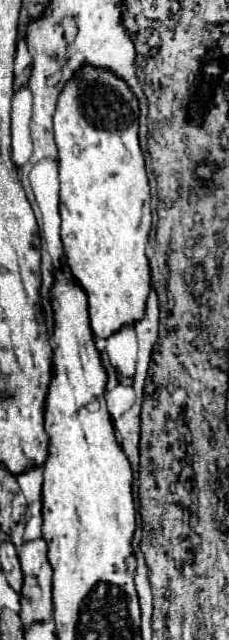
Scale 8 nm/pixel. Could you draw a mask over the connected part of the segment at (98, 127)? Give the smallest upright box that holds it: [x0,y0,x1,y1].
[54,66,150,338]

